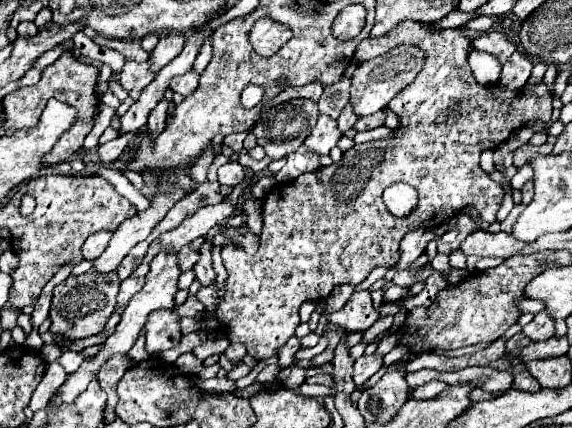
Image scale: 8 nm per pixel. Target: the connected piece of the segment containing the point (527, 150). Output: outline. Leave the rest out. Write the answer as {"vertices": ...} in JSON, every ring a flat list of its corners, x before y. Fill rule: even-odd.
{"vertices":[[524,144,514,152,514,166,522,168,530,162,530,158,534,158,534,154,550,154,550,152,552,152,552,144,544,144,544,146]]}

